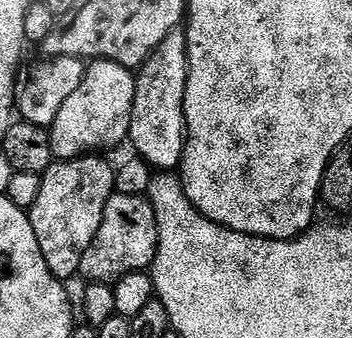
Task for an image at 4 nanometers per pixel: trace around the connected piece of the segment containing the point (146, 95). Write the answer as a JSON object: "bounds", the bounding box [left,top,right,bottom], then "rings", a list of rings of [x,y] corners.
{"bounds":[128,28,188,171],"rings":[[[181,28],[173,29],[164,39],[164,43],[155,49],[149,61],[137,70],[138,82],[134,85],[134,106],[128,109],[128,141],[134,144],[133,152],[141,157],[151,170],[174,171],[182,164],[182,152],[186,146],[186,76],[188,59],[186,58],[186,35]]]}

